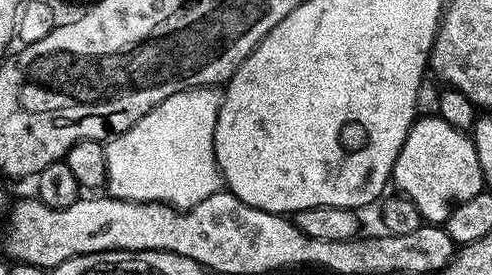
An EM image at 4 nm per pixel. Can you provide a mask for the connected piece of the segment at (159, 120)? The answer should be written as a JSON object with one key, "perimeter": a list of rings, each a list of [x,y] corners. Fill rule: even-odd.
{"perimeter":[[[214,86],[191,87],[188,91],[173,93],[173,97],[161,101],[129,130],[114,136],[106,144],[105,187],[111,190],[108,191],[110,198],[128,199],[134,203],[167,203],[170,207],[186,209],[205,201],[205,197],[220,190],[221,176],[219,166],[215,164],[215,126],[222,100],[222,94]]]}

